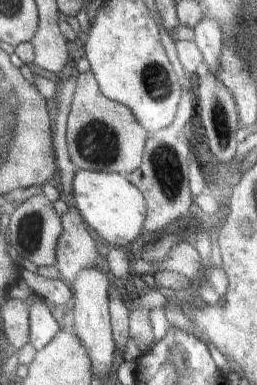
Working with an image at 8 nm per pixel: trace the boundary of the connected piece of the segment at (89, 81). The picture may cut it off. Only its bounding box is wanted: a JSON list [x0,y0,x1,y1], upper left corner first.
[66,72,149,175]

